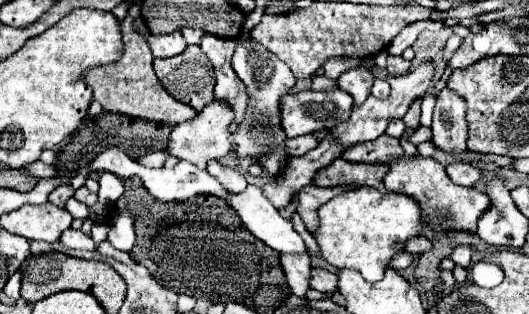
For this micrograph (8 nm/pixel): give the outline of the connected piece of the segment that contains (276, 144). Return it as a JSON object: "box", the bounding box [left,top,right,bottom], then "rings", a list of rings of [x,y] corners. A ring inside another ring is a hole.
{"box":[232,29,296,175],"rings":[[[242,29],[242,35],[236,37],[232,69],[236,71],[236,75],[242,79],[242,83],[246,85],[246,89],[250,93],[250,105],[248,105],[246,117],[240,123],[240,129],[232,137],[236,143],[234,149],[238,153],[238,157],[258,159],[270,175],[278,175],[284,161],[288,159],[286,147],[284,147],[286,135],[280,127],[278,103],[280,103],[280,97],[294,87],[296,77],[292,75],[292,71],[288,71],[288,67],[280,59],[276,59],[276,55],[272,55],[272,51],[262,47],[262,43],[256,43],[250,37],[248,29]]]}

